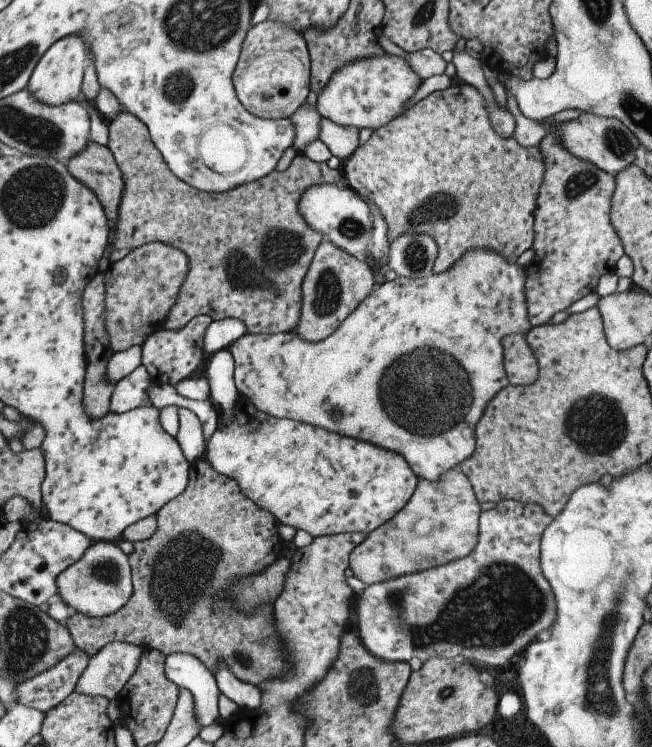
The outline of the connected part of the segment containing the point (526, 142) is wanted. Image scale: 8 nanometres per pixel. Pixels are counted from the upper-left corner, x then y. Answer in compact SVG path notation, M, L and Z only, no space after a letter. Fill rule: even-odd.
M507 93L507 110L515 118L516 126L512 137L518 144L524 148L538 146L547 135L544 125L537 120L524 116L517 105L516 99L509 93Z

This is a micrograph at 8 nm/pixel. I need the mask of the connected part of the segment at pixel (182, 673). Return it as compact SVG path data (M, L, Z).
M174 652L165 656L164 661L165 675L170 682L173 682L179 689L185 688L193 696L194 718L199 726L203 729L211 725L219 718L219 691L215 676L209 668L206 668L202 661L193 654L186 652Z

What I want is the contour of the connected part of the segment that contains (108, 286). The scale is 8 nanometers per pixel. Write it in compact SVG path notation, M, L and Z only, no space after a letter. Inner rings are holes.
M161 242L146 243L129 252L122 260L111 263L110 268L103 272L105 284L103 326L113 352L125 351L134 345L141 346L154 331L162 328L168 311L176 302L188 269L189 260L186 253L172 245Z

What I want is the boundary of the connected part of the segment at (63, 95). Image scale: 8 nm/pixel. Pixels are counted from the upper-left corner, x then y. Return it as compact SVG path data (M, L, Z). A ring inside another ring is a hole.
M78 35L57 40L40 57L30 75L27 91L39 102L57 107L73 101L83 102L81 86L83 74L90 60L89 48Z

